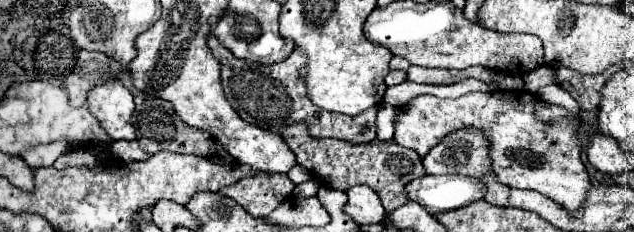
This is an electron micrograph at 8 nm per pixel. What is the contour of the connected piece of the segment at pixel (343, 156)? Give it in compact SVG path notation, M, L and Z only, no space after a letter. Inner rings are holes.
M315 137L315 155L313 155L313 165L309 157L301 157L299 163L319 179L321 185L331 185L333 189L345 191L347 187L353 185L369 185L379 193L379 199L385 207L385 211L393 211L395 207L405 205L409 199L403 197L403 187L425 175L425 169L421 165L421 157L407 147L397 145L395 141L373 141L373 143L363 143L363 145L353 145L347 141L339 139L317 139Z

